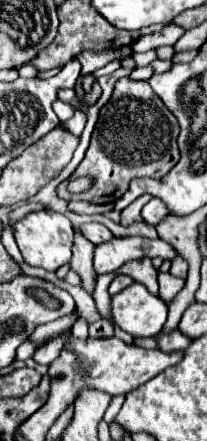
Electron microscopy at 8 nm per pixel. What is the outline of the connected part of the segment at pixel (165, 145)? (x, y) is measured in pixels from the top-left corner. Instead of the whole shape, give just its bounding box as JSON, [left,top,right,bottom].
[57,78,177,204]

